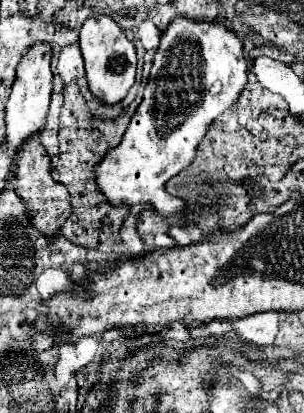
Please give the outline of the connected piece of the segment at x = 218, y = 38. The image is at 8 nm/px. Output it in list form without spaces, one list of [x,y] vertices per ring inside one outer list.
[[[185,17],[173,19],[169,29],[161,37],[161,45],[153,59],[151,77],[145,87],[143,101],[137,107],[123,135],[123,141],[115,149],[109,149],[105,159],[95,167],[97,185],[103,191],[103,195],[113,205],[127,203],[127,205],[155,207],[155,211],[161,213],[171,225],[183,221],[181,219],[183,201],[169,195],[165,191],[165,183],[171,177],[175,177],[181,169],[193,163],[197,145],[205,137],[209,125],[237,101],[245,85],[247,85],[247,61],[243,57],[243,43],[235,33],[227,31],[219,23],[197,23]]]

